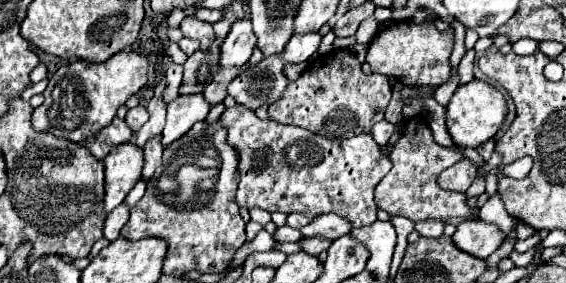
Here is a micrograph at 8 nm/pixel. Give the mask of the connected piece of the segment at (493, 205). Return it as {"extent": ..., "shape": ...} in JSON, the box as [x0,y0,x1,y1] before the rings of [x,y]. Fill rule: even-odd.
{"extent":[479,191,518,240],"shape":[[[498,191],[480,208],[479,218],[497,225],[504,232],[504,240],[510,236],[510,232],[518,224],[518,220],[506,211]]]}

